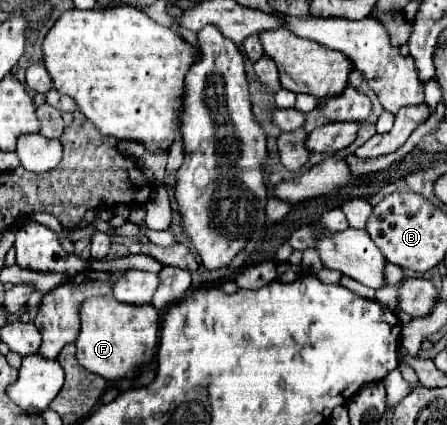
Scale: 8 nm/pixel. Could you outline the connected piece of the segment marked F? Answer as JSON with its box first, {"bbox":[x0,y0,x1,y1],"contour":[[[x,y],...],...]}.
{"bbox":[76,298,160,380],"contour":[[[88,298],[80,306],[80,334],[76,338],[78,362],[106,380],[134,376],[134,370],[152,360],[158,340],[160,314],[152,304],[124,304],[114,298]]]}

